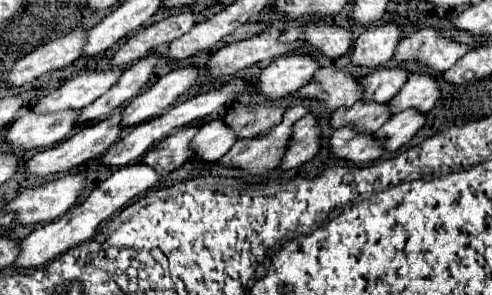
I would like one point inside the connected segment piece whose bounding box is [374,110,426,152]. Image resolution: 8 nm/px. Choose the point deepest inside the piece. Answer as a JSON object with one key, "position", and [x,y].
{"position":[400,128]}

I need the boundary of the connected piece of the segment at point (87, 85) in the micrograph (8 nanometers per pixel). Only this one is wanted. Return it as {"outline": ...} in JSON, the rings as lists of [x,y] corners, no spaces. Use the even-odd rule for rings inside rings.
{"outline":[[[110,68],[106,72],[86,72],[68,82],[64,82],[58,90],[40,96],[36,106],[32,108],[36,114],[50,114],[60,110],[78,110],[100,98],[108,88],[120,78],[122,70]]]}

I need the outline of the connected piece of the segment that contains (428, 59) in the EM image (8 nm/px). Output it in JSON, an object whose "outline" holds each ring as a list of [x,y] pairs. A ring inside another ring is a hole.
{"outline":[[[424,28],[408,38],[400,40],[394,58],[404,62],[418,62],[422,66],[428,66],[434,72],[446,72],[450,70],[458,58],[462,58],[470,48],[464,44],[456,44],[448,38],[442,38],[438,30]]]}

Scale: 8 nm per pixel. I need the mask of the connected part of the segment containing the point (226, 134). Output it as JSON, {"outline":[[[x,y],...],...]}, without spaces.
{"outline":[[[212,120],[202,124],[198,134],[192,138],[192,162],[202,162],[202,164],[214,164],[218,162],[236,142],[236,136],[224,126],[220,120]]]}

